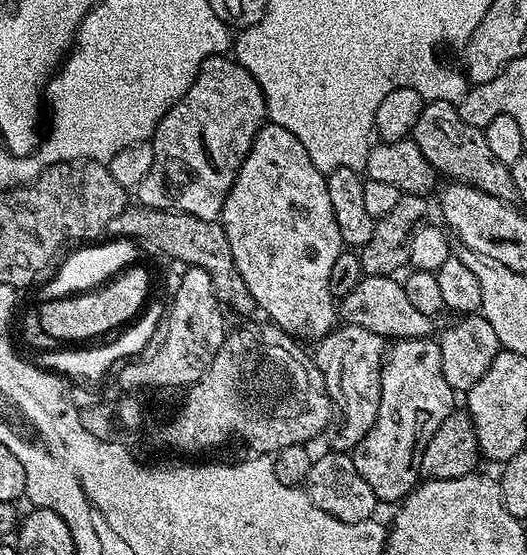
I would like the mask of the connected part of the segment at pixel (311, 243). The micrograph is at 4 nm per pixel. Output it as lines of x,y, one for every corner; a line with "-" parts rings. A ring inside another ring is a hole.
268,121
257,132
253,140
253,148
249,148
249,156
245,156
245,164
237,172
237,180
233,188
227,193
227,199
223,205
221,215
221,225
225,232
225,237
229,240
229,248
233,248
233,264
237,264
237,272
241,272
241,280
245,280
245,288
249,288
251,299
255,301
256,307
268,314
270,321
274,325
283,329
284,334
294,336
300,334
303,338
318,340
330,334
337,325
337,302
331,296
329,288
329,272
333,272
333,264
337,261
337,256
343,253
345,247
341,240
341,228
337,228
337,216
333,216
333,203
329,201
329,188
324,171
318,170
309,160
309,152
305,152
305,147
301,145
301,140
289,132
289,128
281,128
281,124

